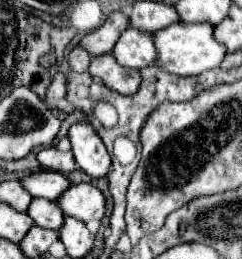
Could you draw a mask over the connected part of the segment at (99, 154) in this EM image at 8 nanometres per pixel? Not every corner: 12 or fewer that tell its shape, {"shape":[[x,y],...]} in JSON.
{"shape":[[89,123],[69,129],[77,165],[91,177],[105,177],[111,155]]}

